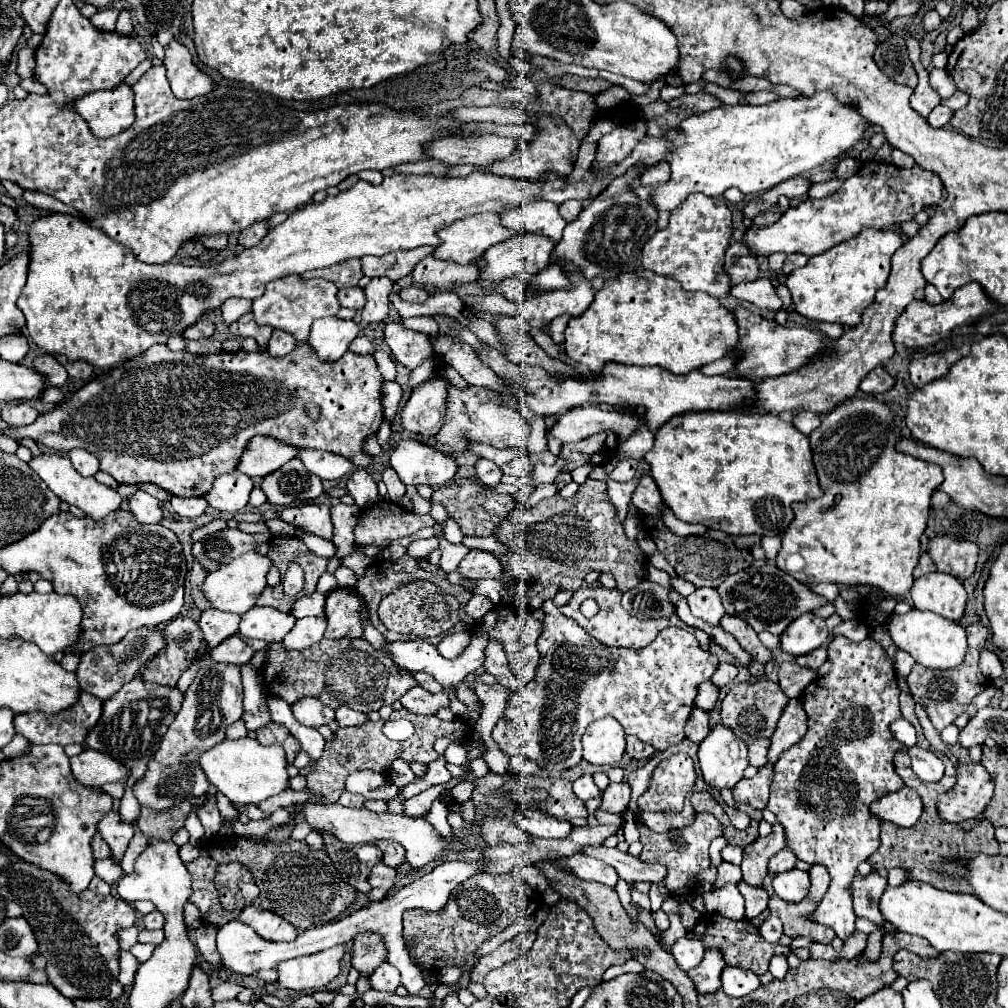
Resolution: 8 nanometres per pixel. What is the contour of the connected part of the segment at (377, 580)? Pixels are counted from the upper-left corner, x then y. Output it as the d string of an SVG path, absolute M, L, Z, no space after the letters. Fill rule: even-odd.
M403 555L403 557L397 559L397 561L379 561L379 563L371 565L371 567L367 569L365 577L359 579L359 581L357 581L357 587L355 587L355 591L369 603L371 623L373 623L389 641L403 641L403 639L407 639L407 637L403 637L403 635L399 635L399 633L393 633L393 631L387 631L387 629L383 627L383 623L379 621L379 617L377 617L377 607L379 607L379 603L381 603L383 597L387 597L391 591L395 591L395 589L399 589L399 587L403 587L403 585L407 585L407 583L411 583L411 581L431 581L431 583L435 583L437 587L441 587L445 593L453 595L453 597L459 601L459 623L457 623L451 631L467 631L467 633L469 633L469 631L475 627L475 621L465 613L465 605L467 605L467 601L471 599L471 593L469 593L467 589L463 589L463 587L451 585L451 583L447 581L447 573L445 573L445 571L441 571L441 569L439 569L439 571L423 571L423 569L419 567L417 559L411 559L409 555Z

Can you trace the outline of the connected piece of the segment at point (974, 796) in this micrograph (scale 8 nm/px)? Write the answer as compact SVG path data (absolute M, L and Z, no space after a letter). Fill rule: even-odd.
M921 705L915 707L915 715L917 715L917 719L919 719L919 723L921 723L921 729L923 729L923 735L925 735L925 739L931 743L931 747L933 747L933 749L939 749L943 755L947 755L949 759L953 759L953 763L955 763L955 767L957 767L957 785L955 785L951 791L947 791L947 793L937 801L937 811L939 811L941 819L945 819L947 823L959 823L959 821L977 817L977 815L985 809L985 805L989 803L989 799L993 797L993 781L991 781L991 777L987 775L985 767L981 767L981 763L973 763L971 757L969 757L969 751L967 751L965 747L961 747L959 743L957 743L957 745L947 745L947 743L943 743L943 741L939 739L939 731L931 725L929 715L927 715L927 711L925 711Z

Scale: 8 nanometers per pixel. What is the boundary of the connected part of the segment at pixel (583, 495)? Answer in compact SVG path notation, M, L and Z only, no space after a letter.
M587 479L571 499L553 495L533 509L517 507L499 525L495 535L509 547L509 571L527 589L551 599L559 587L577 591L589 571L611 573L619 591L629 591L645 577L647 557L635 541L629 541L615 519L615 505L607 495L607 483Z

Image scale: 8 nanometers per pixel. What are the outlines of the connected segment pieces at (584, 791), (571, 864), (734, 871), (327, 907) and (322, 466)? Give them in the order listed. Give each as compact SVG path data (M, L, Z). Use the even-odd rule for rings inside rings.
M581 775L579 779L575 779L573 783L573 793L581 799L581 801L587 801L591 797L597 797L601 791L597 789L597 785L593 783L593 777L591 775Z
M583 853L573 855L573 857L565 857L565 859L559 861L559 865L565 871L569 871L571 875L575 875L577 879L583 879L583 881L597 881L597 883L603 883L603 885L609 885L609 887L615 887L617 881L619 881L613 867L609 867L607 863L597 861L593 857L587 857Z
M723 861L723 863L717 867L717 881L713 883L713 889L721 889L723 885L727 885L727 883L737 883L737 881L741 881L741 867Z
M209 837L201 845L201 855L185 863L191 877L193 877L193 893L189 901L197 905L201 911L203 923L209 923L213 927L221 927L229 919L225 919L225 911L219 903L217 889L213 885L215 869L223 861L251 861L251 869L255 873L257 885L261 887L261 895L255 901L255 905L273 911L287 919L291 925L295 925L299 931L331 923L339 915L345 913L345 909L355 899L355 889L341 881L335 865L327 857L325 851L311 851L305 841L285 841L285 843L257 843L257 839L251 837Z
M299 449L297 457L303 461L303 465L317 475L323 481L333 481L341 479L349 471L353 471L353 465L335 453L329 451L315 451L315 449Z

